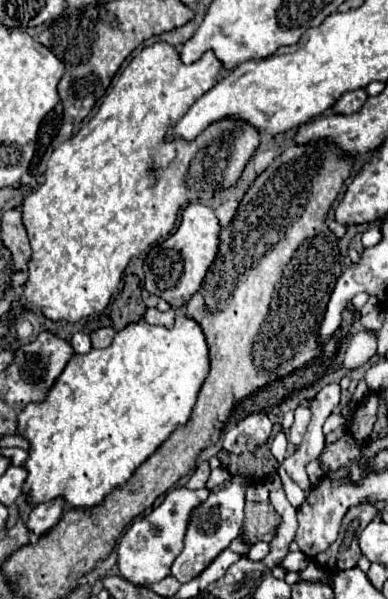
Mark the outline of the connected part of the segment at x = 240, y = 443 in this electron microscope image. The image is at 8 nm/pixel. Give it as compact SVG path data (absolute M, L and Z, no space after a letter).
M251 414L227 430L223 438L223 448L233 454L253 452L257 446L265 444L271 436L271 420L267 414Z

